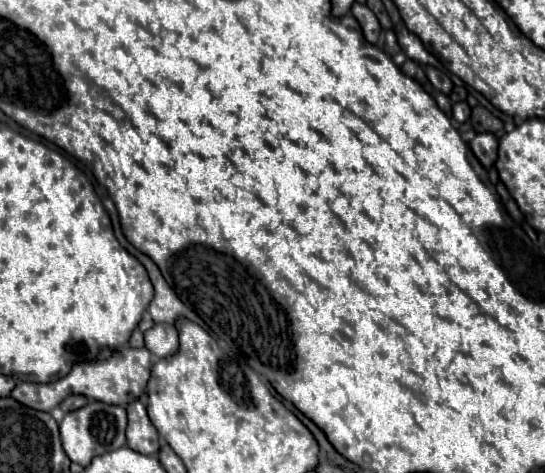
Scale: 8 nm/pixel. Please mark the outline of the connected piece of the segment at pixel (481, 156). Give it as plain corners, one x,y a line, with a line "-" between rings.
476,134
470,140
470,148
476,154
476,158
482,162
484,168
490,168
496,160
498,154
498,140
494,138
494,134

